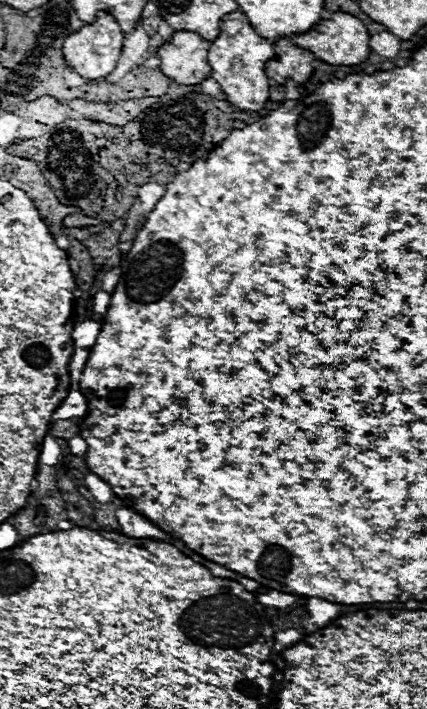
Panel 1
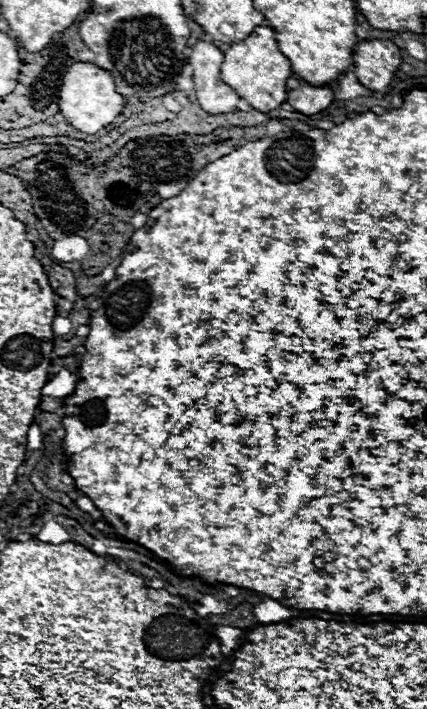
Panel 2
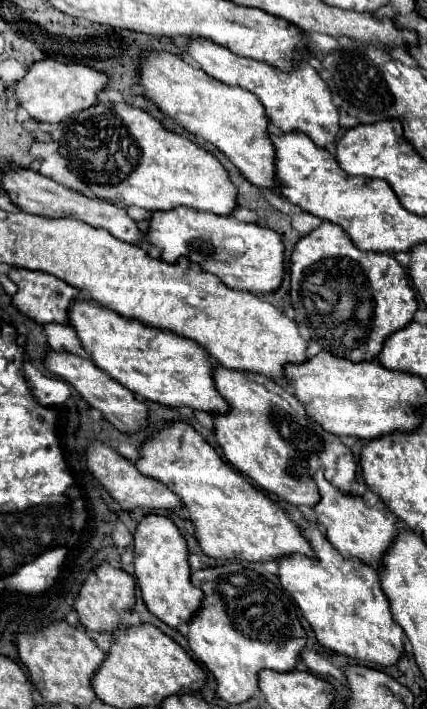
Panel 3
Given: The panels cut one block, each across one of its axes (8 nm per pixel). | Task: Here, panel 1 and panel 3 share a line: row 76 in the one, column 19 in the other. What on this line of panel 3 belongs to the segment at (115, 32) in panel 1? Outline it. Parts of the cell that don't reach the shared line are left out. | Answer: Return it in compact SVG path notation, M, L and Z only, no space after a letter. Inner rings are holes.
M56 60L36 62L24 80L14 84L16 98L22 108L38 122L62 122L76 112L98 104L98 94L106 90L110 76L84 64L62 64Z

